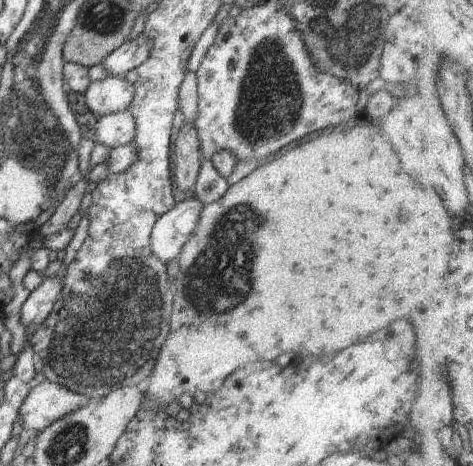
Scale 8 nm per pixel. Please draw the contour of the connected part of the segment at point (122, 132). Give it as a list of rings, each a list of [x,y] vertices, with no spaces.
[[[128,110],[101,116],[97,121],[96,142],[111,149],[130,145],[134,141],[136,130],[134,116]]]

